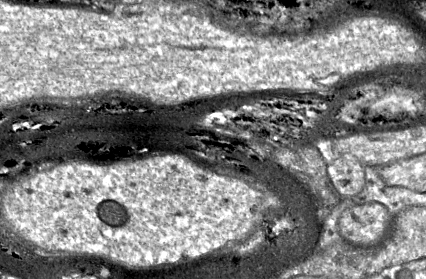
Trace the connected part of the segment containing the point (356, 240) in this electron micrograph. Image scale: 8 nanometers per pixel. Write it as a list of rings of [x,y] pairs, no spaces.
[[[357,204],[343,212],[338,221],[341,237],[358,247],[374,247],[388,235],[394,215],[383,205]]]

